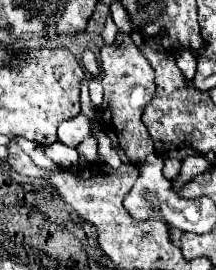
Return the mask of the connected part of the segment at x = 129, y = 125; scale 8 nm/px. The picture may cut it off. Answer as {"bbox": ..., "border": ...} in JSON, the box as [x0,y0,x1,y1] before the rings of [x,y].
{"bbox":[95,35,155,165],"border":[[[117,35],[113,45],[105,45],[101,49],[101,83],[103,83],[103,103],[97,107],[95,121],[99,123],[101,131],[113,141],[121,163],[137,165],[149,153],[153,153],[153,141],[141,121],[145,107],[153,99],[155,83],[153,83],[153,69],[141,55],[141,51],[133,45],[131,37]]]}

